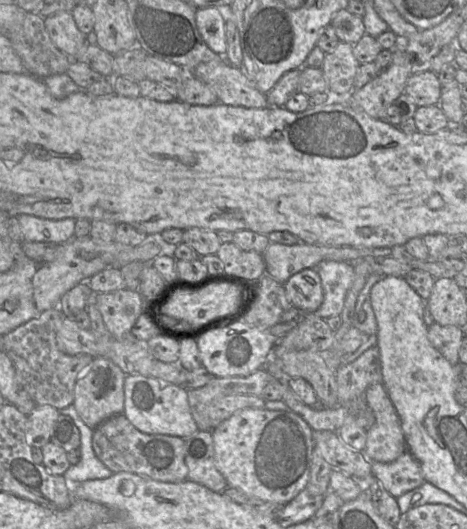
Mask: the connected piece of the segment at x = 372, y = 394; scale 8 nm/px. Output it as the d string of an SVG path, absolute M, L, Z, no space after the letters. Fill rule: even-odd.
M381 382L371 384L365 390L364 399L375 416L375 422L367 430L366 444L363 453L370 462L393 462L405 451L408 451L395 407Z

